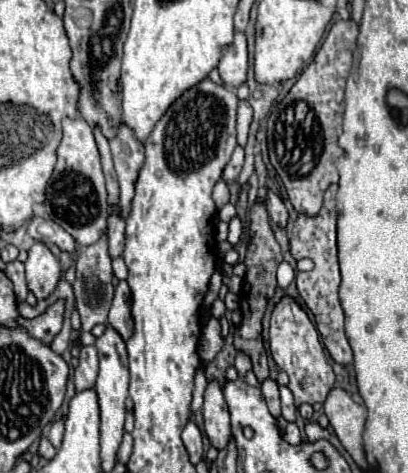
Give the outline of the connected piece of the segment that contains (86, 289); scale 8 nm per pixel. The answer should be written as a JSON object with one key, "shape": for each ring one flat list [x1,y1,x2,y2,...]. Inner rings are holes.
{"shape":[[104,235,98,243,84,247,76,261,76,281,72,287,74,287,74,295,76,295,76,307,78,307,78,313,82,319,82,331,92,331,94,325,106,323,112,295,114,295,112,277,114,277,114,273,112,273,110,255,108,255,108,239]]}

